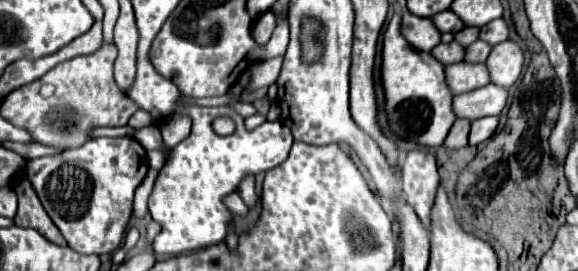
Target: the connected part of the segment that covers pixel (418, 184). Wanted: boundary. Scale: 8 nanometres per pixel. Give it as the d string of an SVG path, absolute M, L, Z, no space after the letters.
M414 147L412 151L408 151L406 161L402 163L402 183L404 199L414 207L424 227L428 227L430 209L434 205L438 189L436 155L424 147Z

